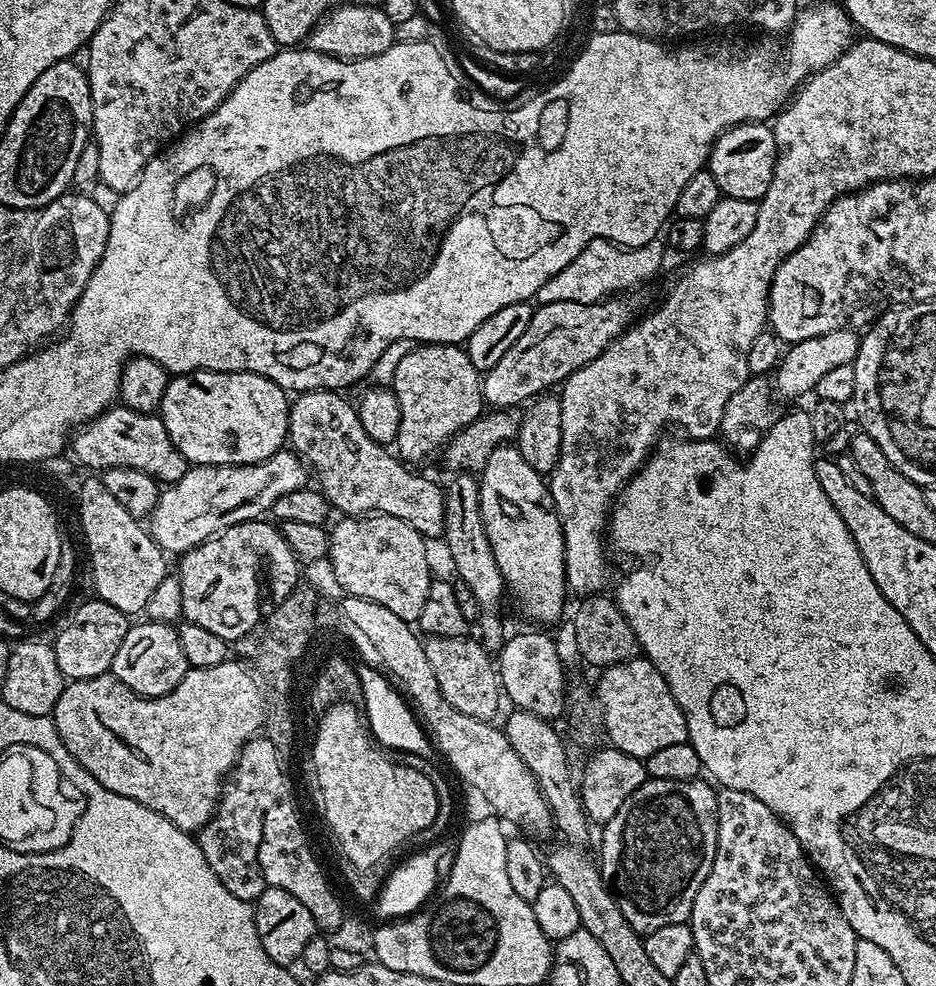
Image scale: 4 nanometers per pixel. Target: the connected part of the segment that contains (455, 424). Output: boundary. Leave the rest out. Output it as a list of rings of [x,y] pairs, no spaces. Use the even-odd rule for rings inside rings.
[[[459,344],[413,347],[412,352],[398,362],[390,387],[402,410],[394,448],[405,462],[424,460],[431,452],[439,453],[454,434],[473,424],[486,408],[482,373]]]

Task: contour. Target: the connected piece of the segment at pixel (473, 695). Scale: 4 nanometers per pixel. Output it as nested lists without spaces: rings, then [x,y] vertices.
[[[471,635],[463,636],[428,636],[424,640],[426,659],[434,669],[438,678],[438,690],[442,690],[442,698],[454,706],[454,710],[462,710],[462,714],[470,714],[470,718],[478,718],[489,722],[497,718],[496,711],[502,704],[500,678],[496,675],[493,657],[484,648],[479,639]]]

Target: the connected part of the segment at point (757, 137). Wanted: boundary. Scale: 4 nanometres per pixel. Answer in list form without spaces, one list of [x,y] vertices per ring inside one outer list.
[[[767,123],[736,124],[720,133],[712,145],[706,170],[718,182],[721,193],[730,198],[759,200],[770,190],[776,165],[776,134]]]

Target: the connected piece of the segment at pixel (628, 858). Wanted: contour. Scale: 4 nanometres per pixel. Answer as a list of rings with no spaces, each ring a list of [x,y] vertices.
[[[645,778],[642,786],[622,802],[618,814],[603,825],[598,855],[600,877],[635,932],[647,934],[662,926],[691,921],[694,898],[698,898],[698,890],[702,890],[702,882],[714,866],[718,842],[716,793],[717,789],[704,778]]]

